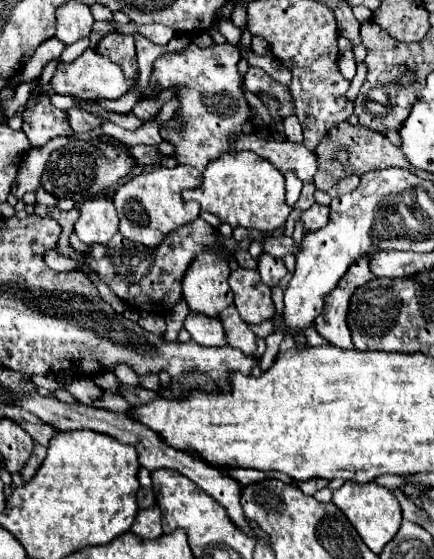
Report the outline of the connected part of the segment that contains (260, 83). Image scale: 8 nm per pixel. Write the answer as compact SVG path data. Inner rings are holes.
M250 66L244 76L244 86L246 86L246 90L250 90L256 96L266 94L266 96L278 100L280 102L278 114L282 120L288 116L294 116L294 102L292 102L290 88L286 84L280 84L274 78L270 78L262 68Z

